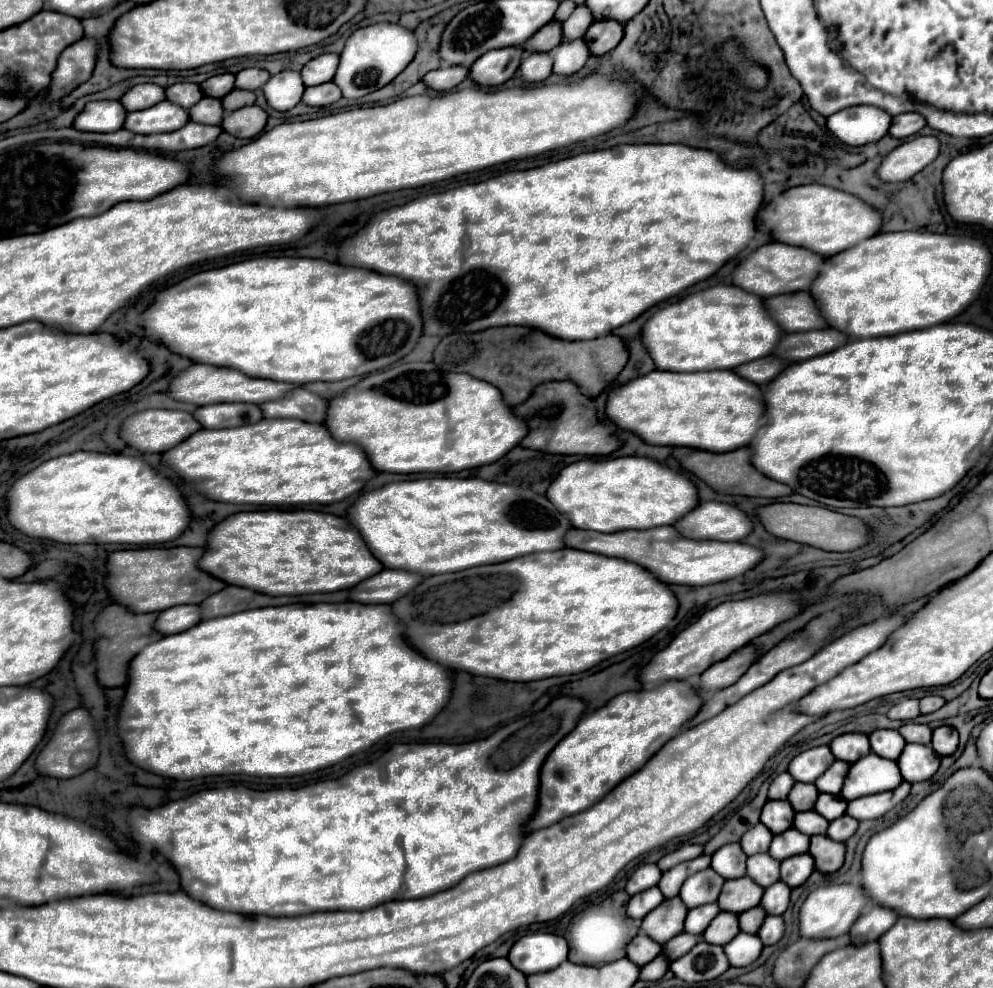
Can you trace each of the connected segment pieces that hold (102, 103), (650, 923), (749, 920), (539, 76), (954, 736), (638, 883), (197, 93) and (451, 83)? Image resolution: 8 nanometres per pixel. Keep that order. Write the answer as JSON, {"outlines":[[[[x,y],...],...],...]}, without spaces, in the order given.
{"outlines":[[[[98,100],[84,106],[74,120],[74,128],[84,132],[114,132],[122,128],[124,120],[126,110],[118,100]]],[[[680,898],[664,900],[654,912],[650,912],[642,922],[642,932],[648,934],[654,942],[666,944],[680,932],[684,932],[684,920],[686,920],[688,908]]],[[[762,906],[750,908],[750,910],[746,910],[746,912],[742,912],[742,914],[738,916],[738,920],[740,920],[740,930],[746,932],[746,934],[756,934],[758,928],[760,928],[760,924],[764,922],[764,918],[766,918],[766,910],[764,910]]],[[[532,52],[520,64],[520,74],[524,82],[542,82],[552,72],[552,56],[548,52]]],[[[940,726],[932,734],[932,748],[940,756],[950,756],[958,748],[958,730],[952,726]]],[[[642,864],[642,866],[630,876],[630,880],[626,882],[626,892],[628,892],[630,896],[634,896],[634,894],[638,894],[638,892],[644,892],[644,890],[656,886],[658,880],[660,880],[660,876],[662,876],[662,872],[660,872],[660,868],[658,868],[656,864]]],[[[180,82],[166,88],[166,100],[176,102],[186,110],[194,106],[200,98],[202,98],[202,90],[198,84],[192,84],[192,82]]],[[[450,66],[450,68],[438,68],[428,72],[422,80],[428,84],[428,88],[434,88],[438,92],[452,90],[456,84],[460,84],[468,76],[470,68],[466,66]]]]}

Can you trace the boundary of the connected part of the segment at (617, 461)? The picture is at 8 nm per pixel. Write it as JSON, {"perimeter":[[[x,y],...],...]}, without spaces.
{"perimeter":[[[626,456],[606,460],[580,460],[566,466],[550,484],[546,496],[574,524],[596,532],[626,528],[654,528],[676,524],[698,506],[698,490],[680,470],[672,470],[652,458]]]}

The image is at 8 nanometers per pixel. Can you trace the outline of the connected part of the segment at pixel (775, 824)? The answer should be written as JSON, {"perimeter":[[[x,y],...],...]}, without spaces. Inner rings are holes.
{"perimeter":[[[768,800],[762,808],[760,822],[770,828],[772,834],[780,834],[792,828],[794,822],[794,808],[790,808],[788,800]]]}

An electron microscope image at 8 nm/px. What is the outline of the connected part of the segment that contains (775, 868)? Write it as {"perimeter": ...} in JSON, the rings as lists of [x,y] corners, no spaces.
{"perimeter":[[[768,852],[748,858],[748,876],[758,882],[762,888],[780,880],[780,862],[774,860]]]}

